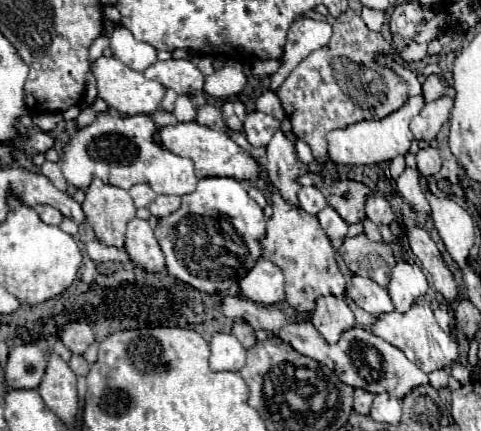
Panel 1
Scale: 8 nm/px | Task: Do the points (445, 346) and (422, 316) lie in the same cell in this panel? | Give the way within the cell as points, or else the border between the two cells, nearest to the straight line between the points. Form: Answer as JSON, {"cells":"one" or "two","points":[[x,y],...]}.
{"cells":"one","points":[[434,331]]}

